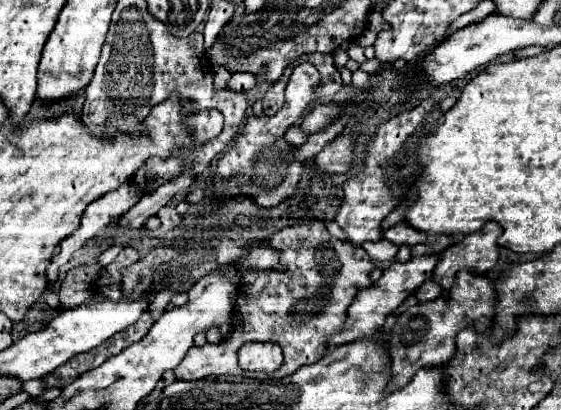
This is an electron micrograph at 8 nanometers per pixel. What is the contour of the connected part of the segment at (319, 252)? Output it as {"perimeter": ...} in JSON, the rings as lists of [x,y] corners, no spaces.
{"perimeter":[[[305,221],[297,227],[281,229],[271,237],[271,245],[281,249],[281,261],[287,271],[243,273],[237,305],[233,313],[233,333],[219,343],[191,347],[185,359],[175,367],[181,381],[197,381],[207,375],[239,375],[237,351],[245,341],[275,341],[281,345],[285,363],[279,377],[295,373],[301,365],[319,361],[327,351],[327,337],[339,333],[347,319],[347,309],[357,291],[371,285],[369,273],[375,267],[363,247],[339,241],[323,231],[321,221]]]}

